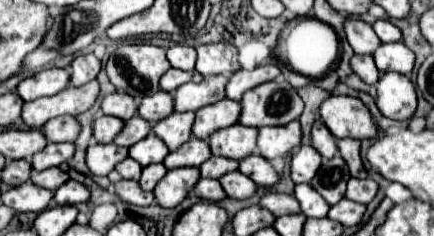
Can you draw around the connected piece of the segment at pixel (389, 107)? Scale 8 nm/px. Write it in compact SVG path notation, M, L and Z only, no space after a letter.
M382 73L376 95L376 105L382 115L390 119L410 119L416 111L418 99L412 81L400 73Z

